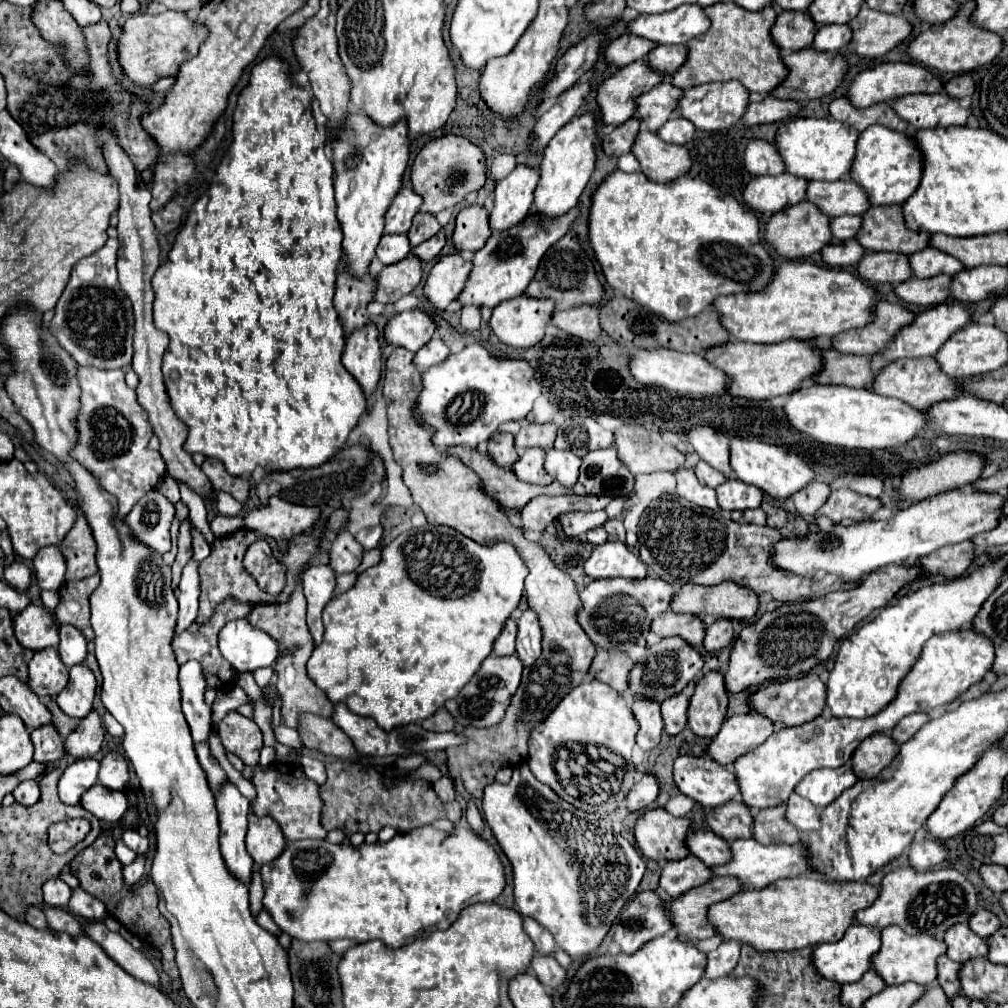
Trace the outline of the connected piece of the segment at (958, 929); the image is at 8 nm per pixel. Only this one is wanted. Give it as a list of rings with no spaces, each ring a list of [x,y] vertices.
[[[967,923],[947,929],[943,941],[947,943],[947,957],[957,963],[965,963],[967,959],[983,957],[989,951],[987,941],[975,935]]]

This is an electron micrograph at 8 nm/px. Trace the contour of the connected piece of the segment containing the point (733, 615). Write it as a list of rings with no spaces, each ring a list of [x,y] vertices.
[[[687,583],[683,585],[671,599],[671,607],[673,613],[691,613],[695,617],[699,617],[705,625],[715,623],[717,619],[739,619],[739,621],[753,621],[757,609],[759,609],[759,599],[757,595],[747,589],[747,587],[737,587],[735,583],[721,583],[715,587],[705,587],[705,585],[695,585],[695,583]]]

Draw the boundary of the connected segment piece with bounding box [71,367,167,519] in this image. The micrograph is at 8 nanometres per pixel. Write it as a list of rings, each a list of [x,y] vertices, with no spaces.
[[[79,367],[81,407],[75,415],[75,429],[79,443],[71,449],[71,457],[95,475],[105,491],[117,497],[119,519],[127,517],[133,505],[167,473],[165,461],[157,451],[149,451],[147,441],[153,429],[147,421],[145,409],[137,401],[137,393],[125,385],[125,373],[99,371],[95,367]]]

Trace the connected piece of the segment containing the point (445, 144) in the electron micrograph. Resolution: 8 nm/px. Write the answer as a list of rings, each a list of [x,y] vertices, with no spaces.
[[[443,135],[425,143],[425,147],[417,153],[411,167],[411,183],[413,189],[423,197],[421,213],[439,213],[443,209],[455,207],[463,203],[465,195],[471,191],[479,191],[485,185],[487,161],[481,147],[473,145],[465,137]]]

